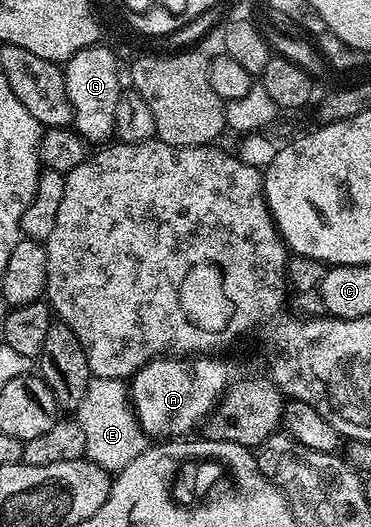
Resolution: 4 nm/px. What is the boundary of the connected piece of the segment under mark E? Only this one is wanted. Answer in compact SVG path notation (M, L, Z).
M93 376L82 403L74 411L74 420L86 435L86 457L98 467L119 471L150 447L150 437L140 427L130 400L130 389L123 380Z

